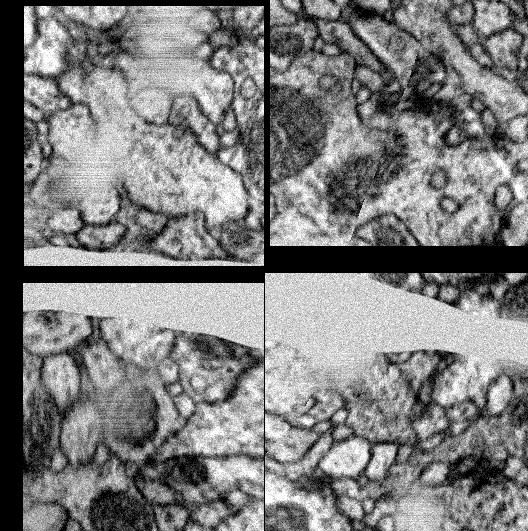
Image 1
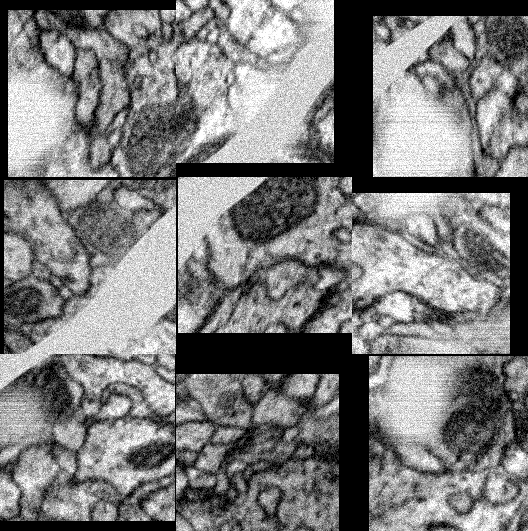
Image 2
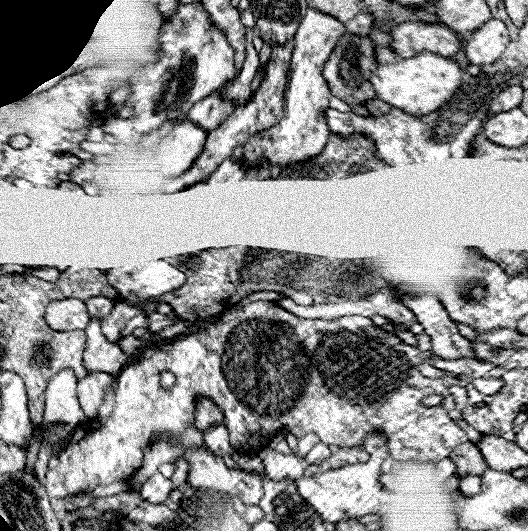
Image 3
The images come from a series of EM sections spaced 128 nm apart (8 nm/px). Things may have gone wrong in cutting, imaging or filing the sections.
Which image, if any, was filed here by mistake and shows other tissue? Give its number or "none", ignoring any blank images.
none

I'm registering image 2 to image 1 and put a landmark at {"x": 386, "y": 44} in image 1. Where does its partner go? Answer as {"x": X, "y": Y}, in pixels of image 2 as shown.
{"x": 259, "y": 30}

